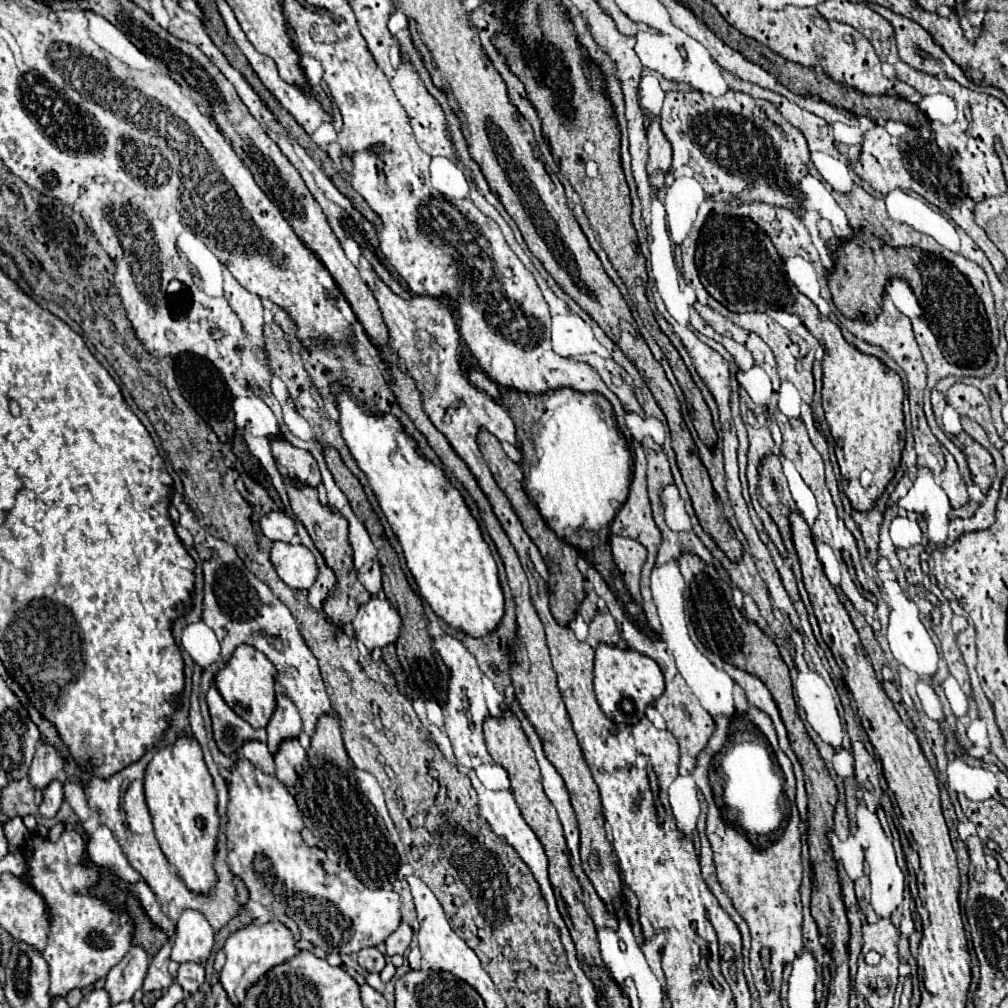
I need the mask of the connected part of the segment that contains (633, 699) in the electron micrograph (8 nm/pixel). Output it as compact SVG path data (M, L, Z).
M605 642L597 644L597 648L595 648L595 678L593 678L593 684L595 684L597 702L603 708L603 712L607 714L607 718L611 718L613 722L625 722L625 724L637 724L645 716L645 708L649 704L653 704L665 690L661 668L657 666L657 662L653 658L649 658L649 656L637 652L637 650L631 650L631 648L621 650L619 646L605 644Z

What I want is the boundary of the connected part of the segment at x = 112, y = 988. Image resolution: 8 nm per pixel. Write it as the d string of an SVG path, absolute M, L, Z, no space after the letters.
M131 946L123 960L113 966L105 978L105 992L111 998L111 1004L131 1000L135 990L143 986L145 974L149 968L149 956L141 946Z

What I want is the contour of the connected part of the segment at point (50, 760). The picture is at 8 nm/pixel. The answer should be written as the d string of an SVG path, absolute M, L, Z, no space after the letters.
M39 742L35 758L33 758L31 768L29 768L31 786L35 790L45 790L49 782L59 778L61 768L63 768L63 760L55 754L55 748L45 744L45 742Z

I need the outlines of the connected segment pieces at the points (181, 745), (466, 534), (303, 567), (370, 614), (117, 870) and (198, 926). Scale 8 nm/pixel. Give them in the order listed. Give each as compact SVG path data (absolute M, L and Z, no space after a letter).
M181 736L173 746L165 746L153 756L145 770L145 798L155 824L155 834L167 860L177 868L185 886L199 894L211 894L217 874L213 870L217 854L217 792L203 762L201 746L195 738Z
M333 384L331 390L337 398L337 410L341 414L339 426L341 426L343 438L353 458L357 460L359 468L367 474L369 484L379 500L379 506L385 512L393 532L397 534L401 542L401 548L407 560L407 568L411 570L425 604L451 628L461 630L473 638L483 638L495 632L505 612L503 592L501 592L501 584L497 578L497 564L491 556L489 546L485 544L481 536L481 530L475 518L471 516L469 508L465 506L461 494L445 478L441 468L437 468L435 464L431 464L427 458L419 454L415 440L411 440L405 434L403 424L393 414L387 414L387 416L365 414L363 404L355 400L351 394L347 394L341 388L341 384Z
M275 542L271 548L271 562L289 588L309 590L319 574L315 556L303 544Z
M371 596L367 604L359 606L353 626L355 638L367 650L373 650L393 644L397 640L401 630L401 618L397 614L397 608L387 598Z
M107 826L97 828L89 842L87 842L87 858L101 868L111 868L111 872L127 882L139 882L141 874L127 862L127 858L123 856L117 840L113 838L111 830Z
M185 910L177 922L177 938L173 944L171 960L185 964L205 964L213 948L213 928L197 910Z

